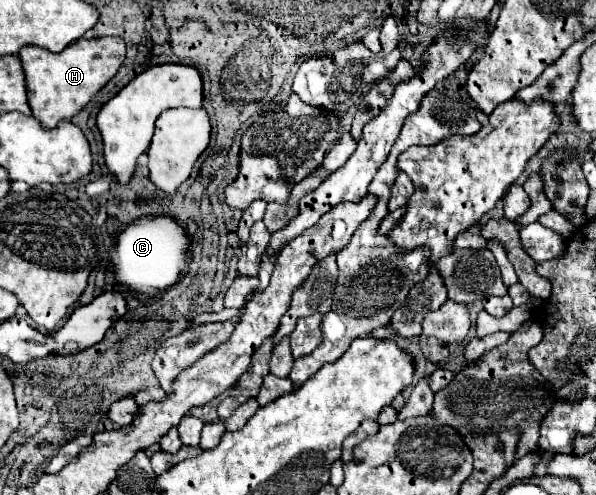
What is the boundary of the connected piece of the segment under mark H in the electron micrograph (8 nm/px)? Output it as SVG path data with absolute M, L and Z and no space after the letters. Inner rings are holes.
M120 36L78 38L60 54L54 54L40 46L22 46L18 58L26 76L28 106L32 110L32 116L42 124L42 128L54 128L60 120L70 120L118 72L124 56L126 48Z

